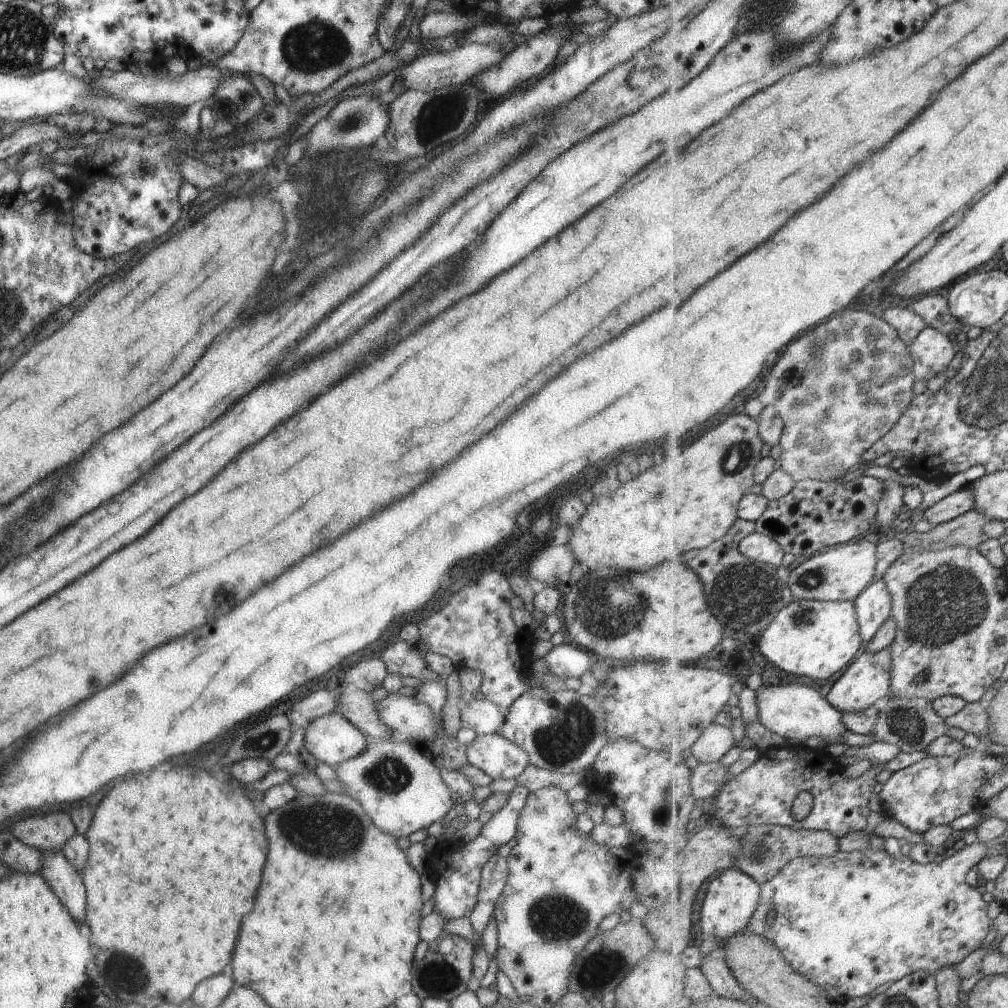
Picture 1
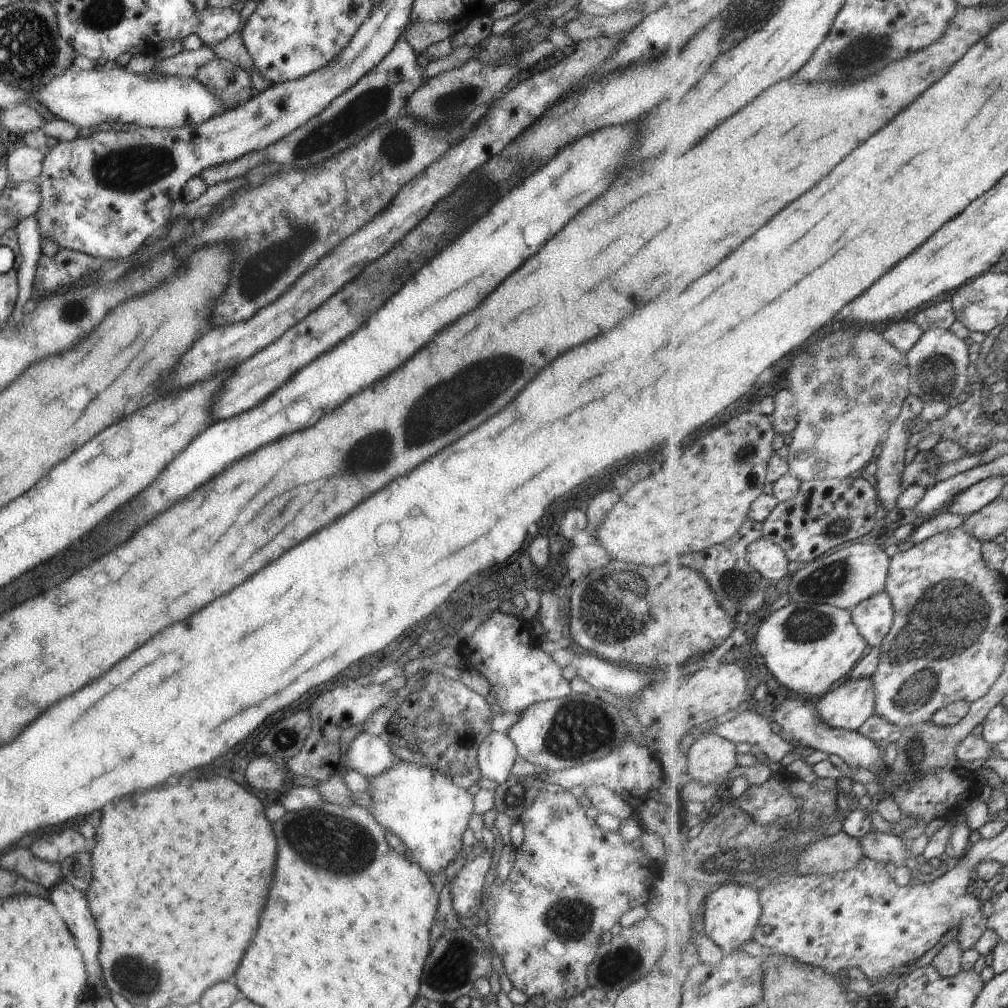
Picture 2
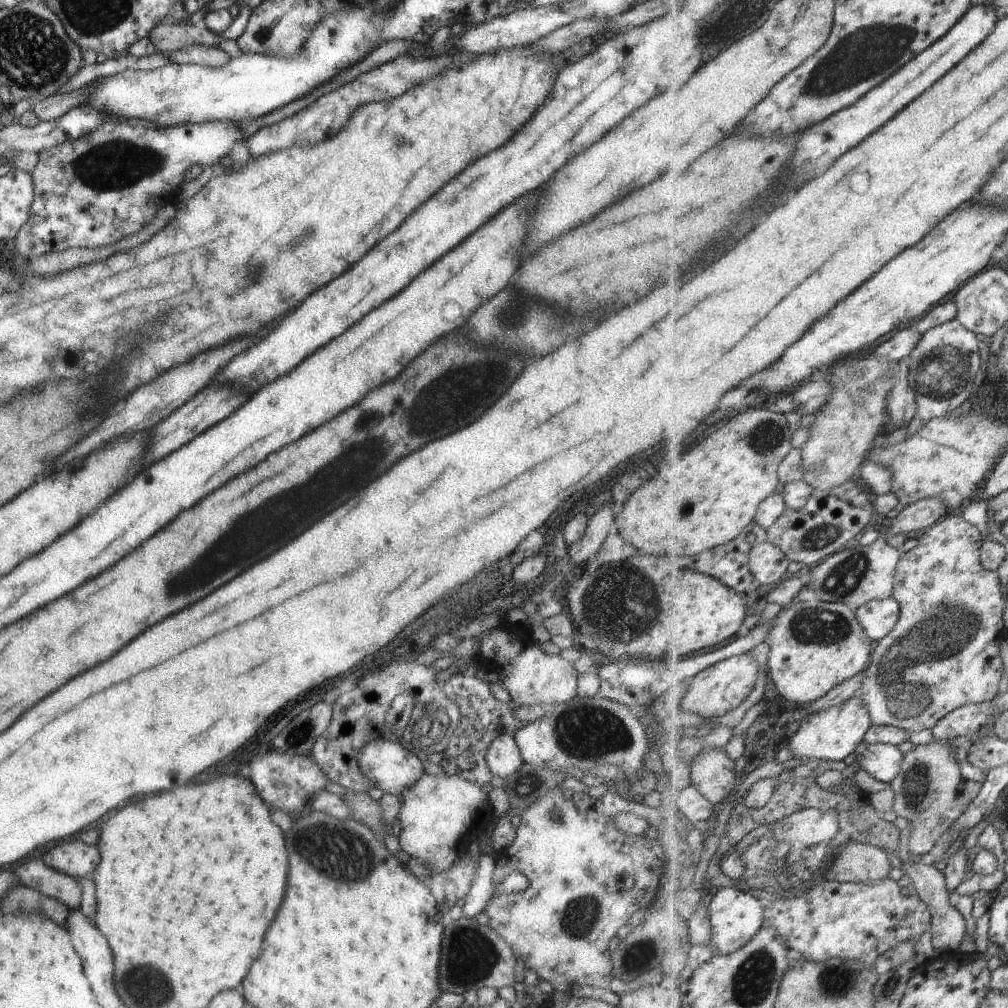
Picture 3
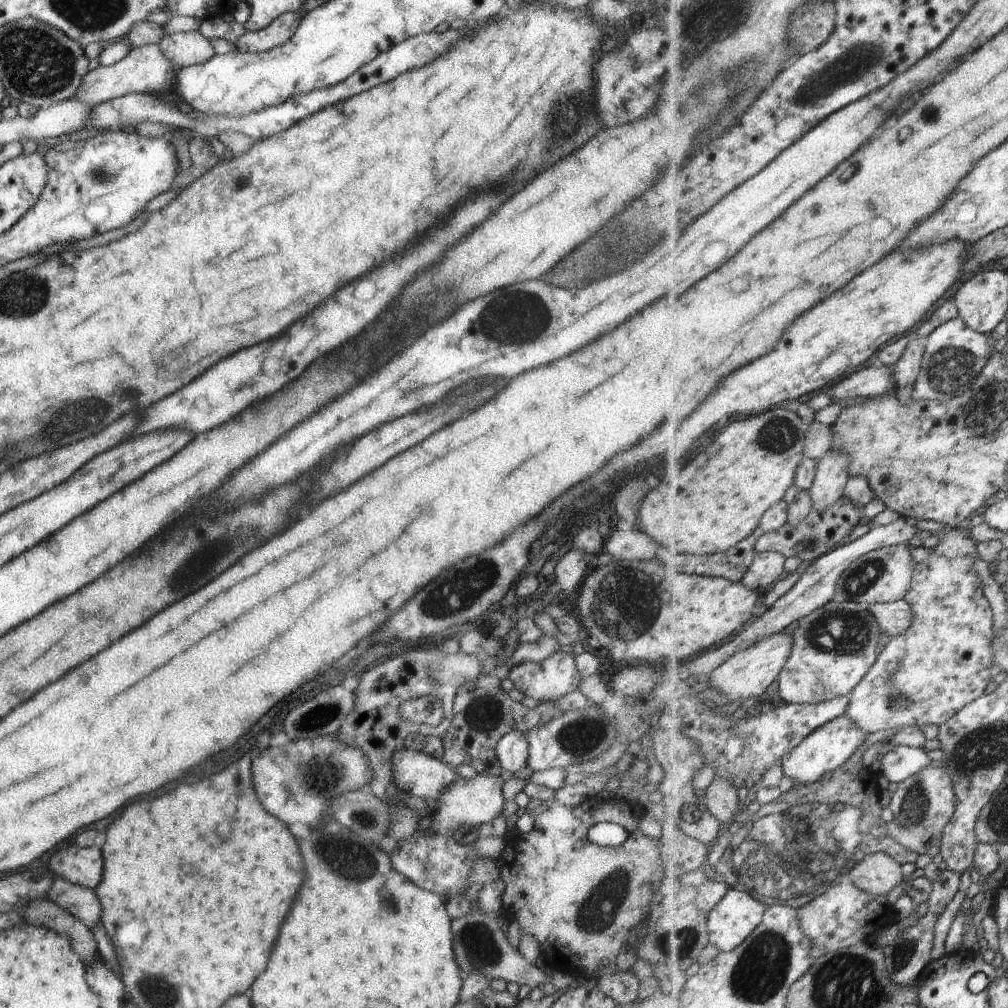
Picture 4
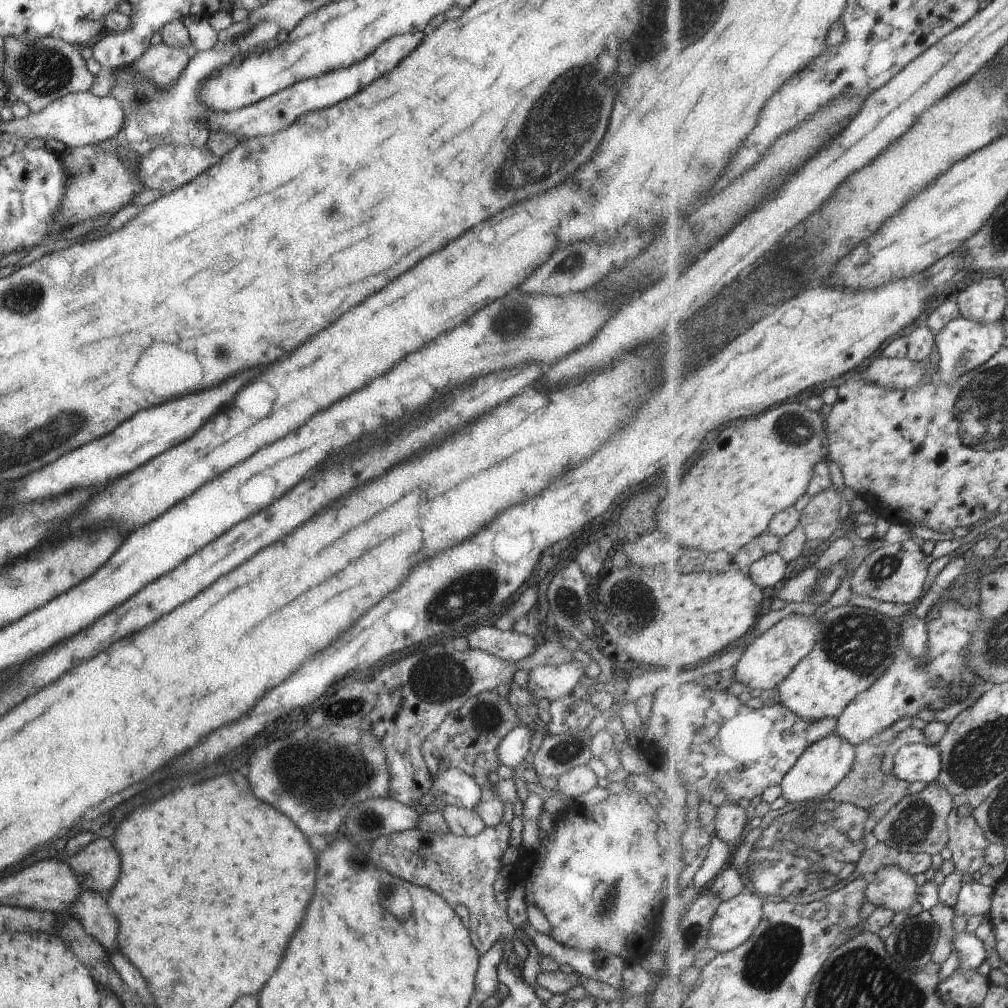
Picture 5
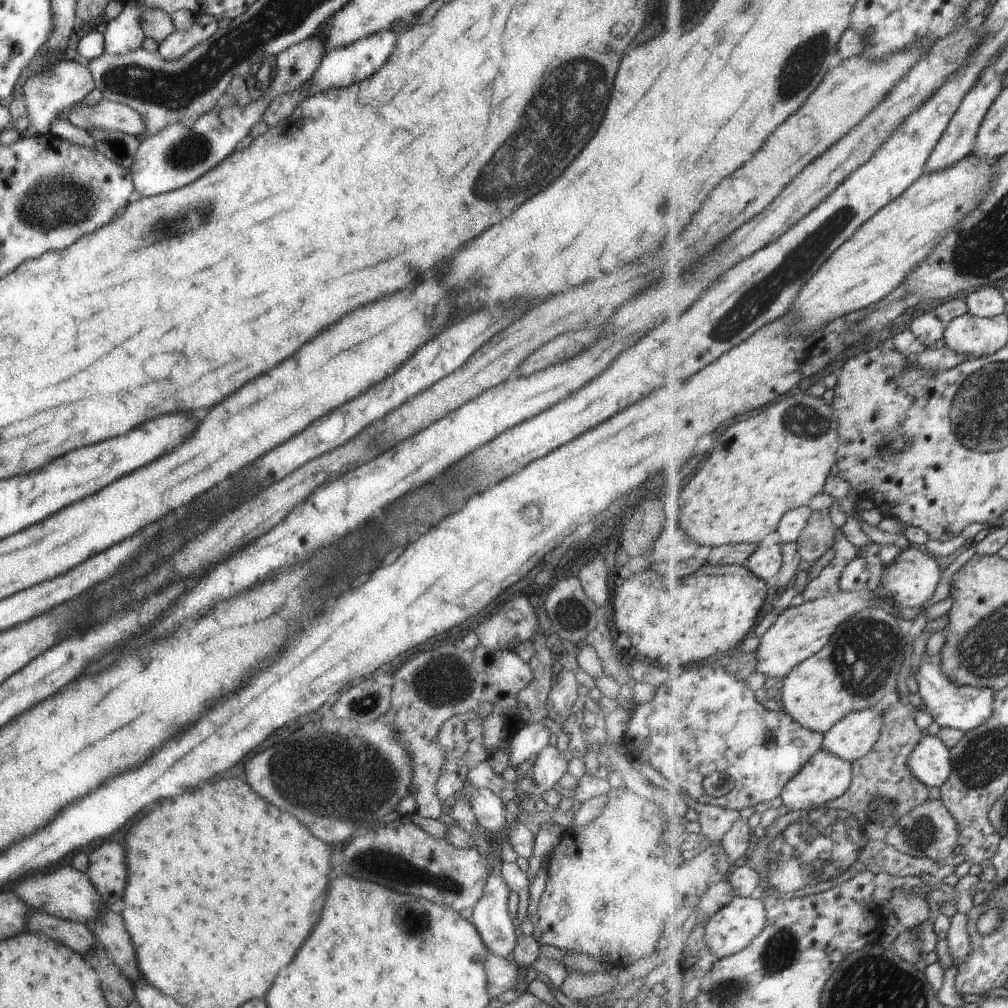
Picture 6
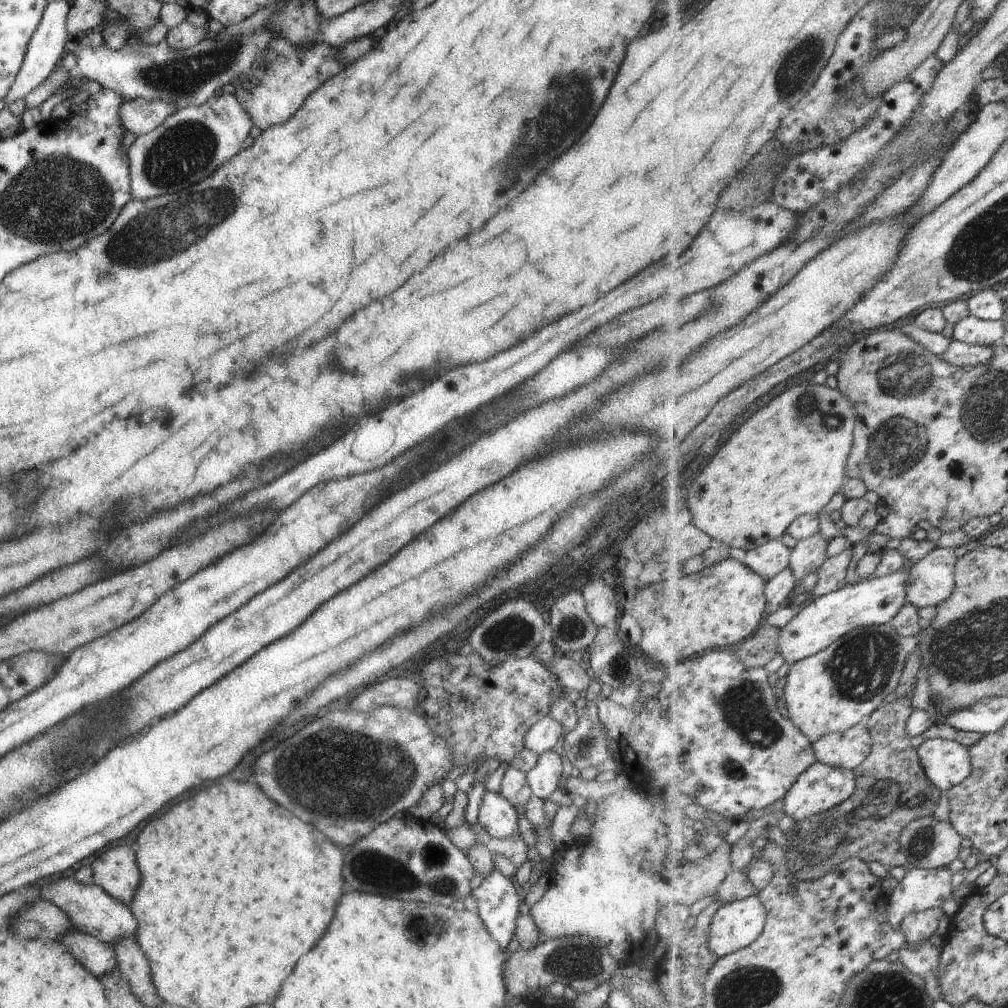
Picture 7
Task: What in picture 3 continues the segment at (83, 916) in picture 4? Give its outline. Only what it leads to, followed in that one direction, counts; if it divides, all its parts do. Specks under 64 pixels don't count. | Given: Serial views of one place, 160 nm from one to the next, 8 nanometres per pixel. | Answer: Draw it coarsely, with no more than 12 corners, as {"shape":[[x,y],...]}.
{"shape":[[27,860],[13,870],[21,885],[79,908],[77,879]]}

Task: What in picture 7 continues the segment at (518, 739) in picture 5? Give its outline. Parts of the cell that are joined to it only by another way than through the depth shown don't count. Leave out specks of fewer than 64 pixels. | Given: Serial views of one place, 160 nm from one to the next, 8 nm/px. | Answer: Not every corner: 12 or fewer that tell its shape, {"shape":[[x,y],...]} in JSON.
{"shape":[[545,715],[525,732],[522,746],[538,755],[564,728]]}

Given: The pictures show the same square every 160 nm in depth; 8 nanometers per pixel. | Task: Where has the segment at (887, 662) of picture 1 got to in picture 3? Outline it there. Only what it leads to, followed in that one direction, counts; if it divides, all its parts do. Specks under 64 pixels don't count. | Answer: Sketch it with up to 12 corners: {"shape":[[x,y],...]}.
{"shape":[[858,694],[807,715],[787,739],[793,758],[843,761],[866,741]]}

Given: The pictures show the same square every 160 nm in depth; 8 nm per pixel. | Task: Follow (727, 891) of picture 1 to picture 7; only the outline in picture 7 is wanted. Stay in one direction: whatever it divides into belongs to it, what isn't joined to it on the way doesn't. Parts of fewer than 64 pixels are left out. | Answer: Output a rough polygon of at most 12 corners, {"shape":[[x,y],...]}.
{"shape":[[760,896],[725,903],[709,946],[725,958],[766,927]]}

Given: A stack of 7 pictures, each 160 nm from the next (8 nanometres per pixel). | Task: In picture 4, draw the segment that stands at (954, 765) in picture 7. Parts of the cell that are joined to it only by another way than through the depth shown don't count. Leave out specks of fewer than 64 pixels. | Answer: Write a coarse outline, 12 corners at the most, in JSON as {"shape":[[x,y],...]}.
{"shape":[[894,746],[875,770],[897,784],[934,761],[925,748]]}

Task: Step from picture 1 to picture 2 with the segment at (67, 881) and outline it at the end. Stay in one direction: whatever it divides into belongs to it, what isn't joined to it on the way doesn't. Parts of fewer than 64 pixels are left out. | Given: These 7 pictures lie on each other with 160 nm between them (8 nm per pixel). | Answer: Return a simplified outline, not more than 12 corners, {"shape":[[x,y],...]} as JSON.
{"shape":[[64,878],[48,898],[75,937],[95,999],[105,990],[99,932],[85,895]]}

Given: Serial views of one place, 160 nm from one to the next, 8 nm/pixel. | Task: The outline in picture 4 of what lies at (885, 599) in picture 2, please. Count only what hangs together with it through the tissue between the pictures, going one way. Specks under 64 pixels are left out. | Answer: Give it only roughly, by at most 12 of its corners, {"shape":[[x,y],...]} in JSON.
{"shape":[[904,599],[868,609],[886,639],[913,628],[914,610]]}

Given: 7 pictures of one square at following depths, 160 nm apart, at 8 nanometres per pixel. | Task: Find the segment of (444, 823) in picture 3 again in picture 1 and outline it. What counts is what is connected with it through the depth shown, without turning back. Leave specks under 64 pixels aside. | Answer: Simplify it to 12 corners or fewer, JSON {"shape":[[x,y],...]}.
{"shape":[[368,738],[333,771],[395,839],[454,806],[436,764]]}

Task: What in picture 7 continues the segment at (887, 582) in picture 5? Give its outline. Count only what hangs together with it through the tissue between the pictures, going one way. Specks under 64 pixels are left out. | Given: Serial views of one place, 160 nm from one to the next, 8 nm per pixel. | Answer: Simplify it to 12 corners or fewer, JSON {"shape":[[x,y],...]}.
{"shape":[[952,547],[910,564],[907,603],[945,603],[954,594]]}

